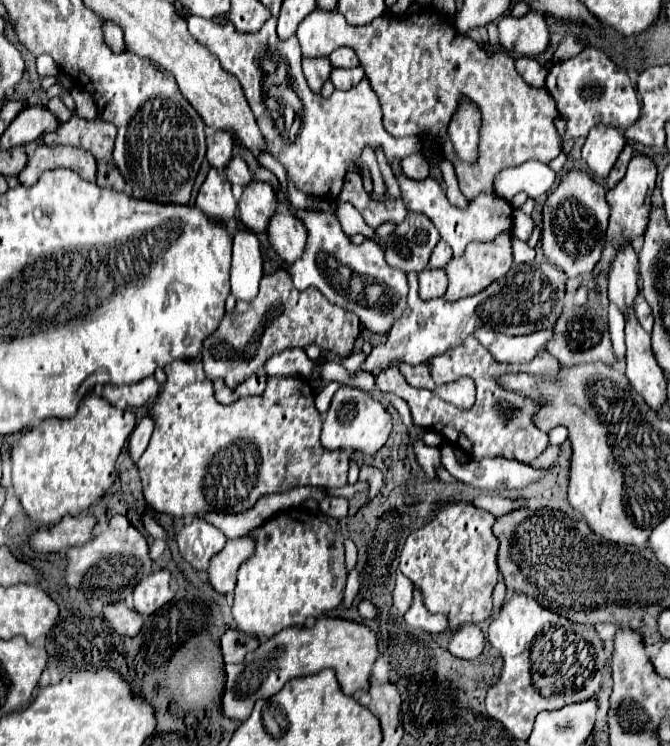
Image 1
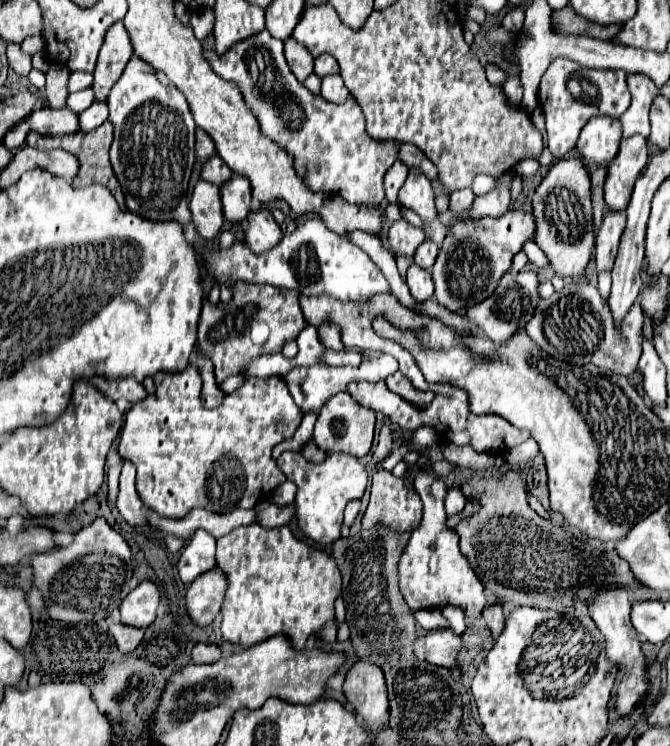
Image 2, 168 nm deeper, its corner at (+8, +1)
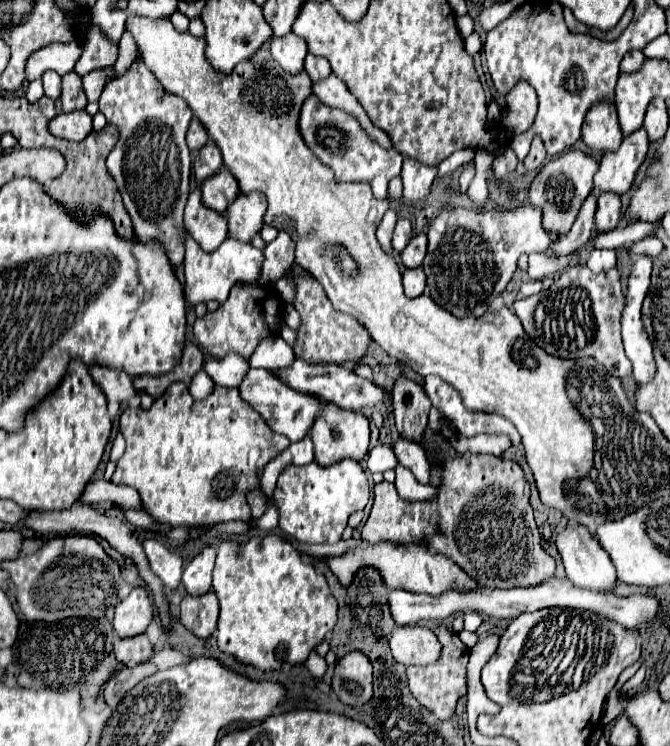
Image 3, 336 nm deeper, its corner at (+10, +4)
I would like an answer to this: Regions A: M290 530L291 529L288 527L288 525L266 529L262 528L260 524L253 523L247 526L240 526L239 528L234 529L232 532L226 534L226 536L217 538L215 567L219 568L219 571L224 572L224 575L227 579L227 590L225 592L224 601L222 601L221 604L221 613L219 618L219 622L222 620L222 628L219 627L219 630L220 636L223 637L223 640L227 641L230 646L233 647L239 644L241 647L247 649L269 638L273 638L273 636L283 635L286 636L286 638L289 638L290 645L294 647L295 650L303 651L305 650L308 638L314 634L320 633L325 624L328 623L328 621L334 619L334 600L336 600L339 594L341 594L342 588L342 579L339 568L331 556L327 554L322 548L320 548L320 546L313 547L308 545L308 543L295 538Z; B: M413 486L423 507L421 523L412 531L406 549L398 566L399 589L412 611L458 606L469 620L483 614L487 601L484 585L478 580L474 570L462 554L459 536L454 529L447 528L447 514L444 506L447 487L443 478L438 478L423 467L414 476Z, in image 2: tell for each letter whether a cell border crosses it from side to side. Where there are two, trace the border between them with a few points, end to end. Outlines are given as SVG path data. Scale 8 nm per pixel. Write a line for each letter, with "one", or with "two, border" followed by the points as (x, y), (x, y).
A: one
B: one

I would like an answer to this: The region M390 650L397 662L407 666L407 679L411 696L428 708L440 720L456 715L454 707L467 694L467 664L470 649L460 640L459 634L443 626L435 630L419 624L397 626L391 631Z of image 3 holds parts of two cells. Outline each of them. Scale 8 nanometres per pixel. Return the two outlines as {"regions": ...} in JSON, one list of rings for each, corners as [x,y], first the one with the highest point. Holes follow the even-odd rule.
{"regions":[[[[419,624],[397,626],[391,631],[389,645],[394,659],[406,666],[432,665],[443,648],[435,630]]],[[[443,626],[435,628],[436,636],[442,644],[442,653],[436,663],[427,666],[407,666],[407,679],[411,696],[428,708],[440,720],[456,715],[454,707],[459,706],[460,698],[467,694],[467,664],[470,649],[460,640],[459,634]]]]}

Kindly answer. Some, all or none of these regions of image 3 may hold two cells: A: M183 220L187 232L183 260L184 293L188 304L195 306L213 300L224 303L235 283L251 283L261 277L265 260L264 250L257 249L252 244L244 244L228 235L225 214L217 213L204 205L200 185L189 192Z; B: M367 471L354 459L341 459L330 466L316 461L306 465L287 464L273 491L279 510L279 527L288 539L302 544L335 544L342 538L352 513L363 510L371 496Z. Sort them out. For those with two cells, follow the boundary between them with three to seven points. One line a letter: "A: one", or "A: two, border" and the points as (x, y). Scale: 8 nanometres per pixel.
A: two, border (187, 234), (207, 252), (213, 250), (229, 236)
B: one

